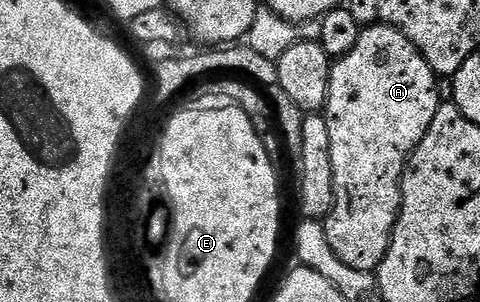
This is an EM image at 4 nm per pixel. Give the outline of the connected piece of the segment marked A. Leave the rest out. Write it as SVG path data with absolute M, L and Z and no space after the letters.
M369 25L361 28L358 43L344 57L333 60L330 71L330 91L323 116L330 130L330 163L334 167L334 203L322 224L330 251L354 267L354 271L375 273L390 247L392 232L400 210L400 180L408 158L422 143L434 115L440 110L442 98L436 73L426 59L394 27Z

